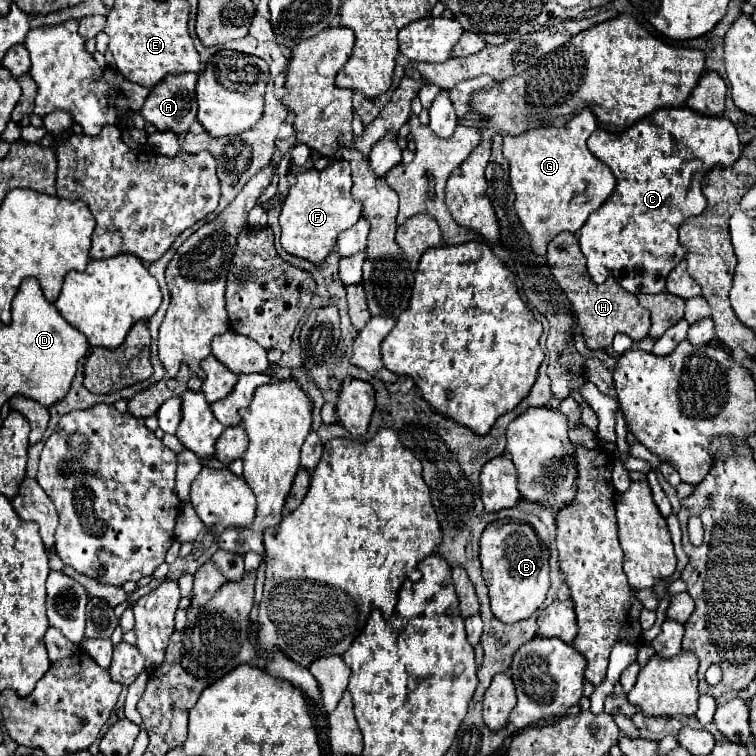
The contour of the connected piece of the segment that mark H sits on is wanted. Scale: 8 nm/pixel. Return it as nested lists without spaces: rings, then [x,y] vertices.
[[[571,232],[557,234],[547,246],[547,260],[551,274],[555,276],[559,288],[567,294],[573,312],[577,316],[577,324],[585,336],[587,348],[605,350],[611,346],[615,334],[627,334],[633,340],[643,340],[649,332],[649,312],[639,306],[637,298],[627,292],[615,278],[607,278],[603,284],[595,284],[585,268],[585,256],[579,248],[577,236]]]

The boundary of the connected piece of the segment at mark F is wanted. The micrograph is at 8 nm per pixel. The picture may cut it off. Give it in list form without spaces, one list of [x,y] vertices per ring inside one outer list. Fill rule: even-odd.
[[[345,160],[331,162],[325,170],[305,170],[289,188],[279,216],[281,246],[299,258],[321,264],[333,250],[337,236],[361,218],[361,208],[351,200],[351,170]]]

